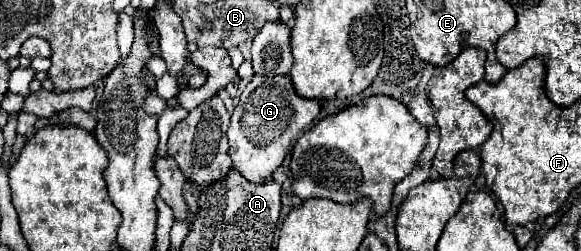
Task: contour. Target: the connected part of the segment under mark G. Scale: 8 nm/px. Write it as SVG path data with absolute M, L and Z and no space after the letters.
M253 76L241 92L239 104L231 114L231 126L227 136L233 166L255 184L267 182L271 178L271 172L283 162L285 154L291 150L293 140L309 128L319 112L319 100L299 96L293 88L291 76Z

